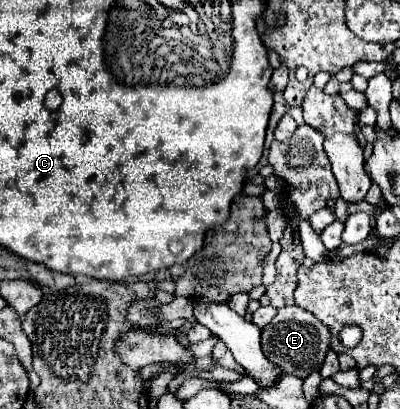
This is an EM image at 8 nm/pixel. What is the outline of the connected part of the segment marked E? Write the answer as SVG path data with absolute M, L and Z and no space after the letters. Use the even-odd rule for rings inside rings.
M299 305L283 307L277 311L275 319L267 327L263 327L261 347L265 357L271 363L275 363L279 369L305 379L307 375L319 371L319 367L323 365L323 359L331 347L331 329L319 323L315 315L311 315L309 311L303 311L303 307Z

